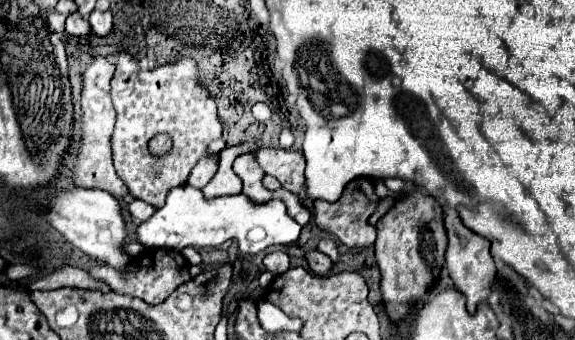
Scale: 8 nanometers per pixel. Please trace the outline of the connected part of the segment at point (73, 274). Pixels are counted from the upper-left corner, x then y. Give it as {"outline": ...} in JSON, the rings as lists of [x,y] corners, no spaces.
{"outline":[[[61,267],[59,271],[55,271],[43,279],[37,279],[29,285],[31,291],[35,291],[35,289],[57,289],[57,287],[79,287],[79,289],[107,291],[107,293],[113,291],[111,287],[107,287],[107,283],[89,275],[89,271],[77,269],[77,267]]]}

